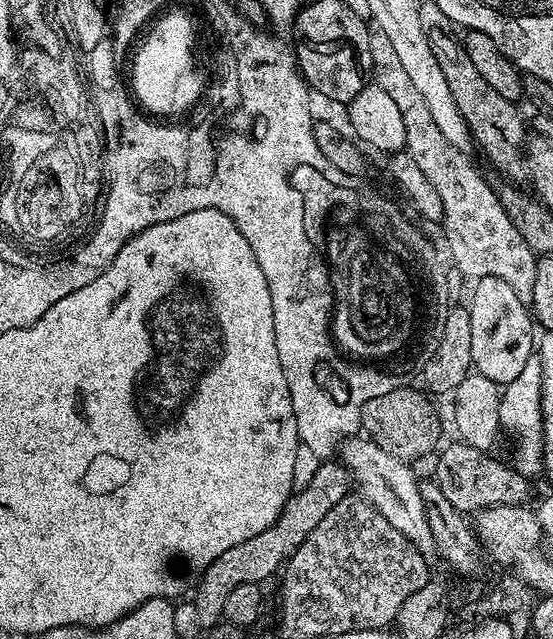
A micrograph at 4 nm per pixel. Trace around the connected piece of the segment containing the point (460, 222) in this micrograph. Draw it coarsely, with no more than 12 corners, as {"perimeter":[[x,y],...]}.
{"perimeter":[[403,65],[371,79],[399,105],[404,150],[442,201],[445,239],[469,281],[521,300],[537,255],[466,152],[439,133]]}

